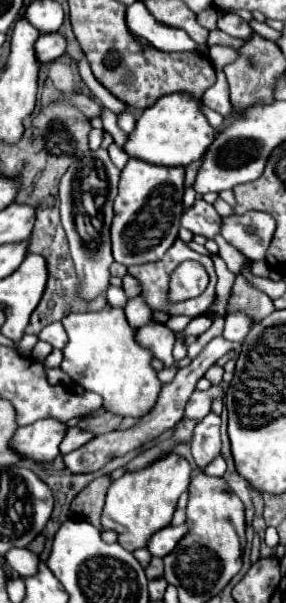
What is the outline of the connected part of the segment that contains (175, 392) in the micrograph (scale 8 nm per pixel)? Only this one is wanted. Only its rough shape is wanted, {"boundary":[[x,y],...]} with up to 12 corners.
{"boundary":[[211,343],[163,385],[131,429],[93,437],[63,455],[71,473],[93,473],[183,419],[197,381],[237,345]]}

